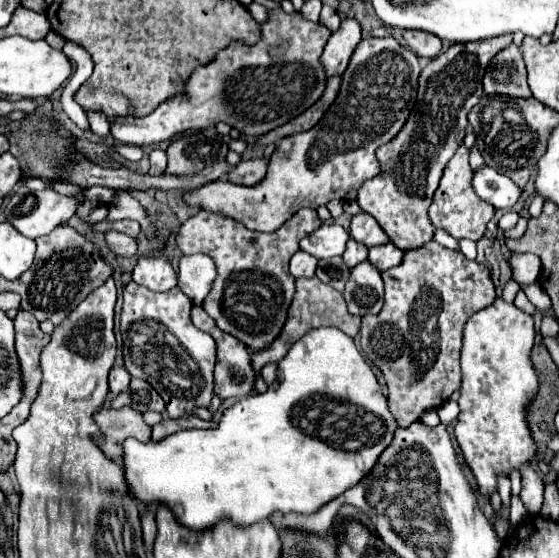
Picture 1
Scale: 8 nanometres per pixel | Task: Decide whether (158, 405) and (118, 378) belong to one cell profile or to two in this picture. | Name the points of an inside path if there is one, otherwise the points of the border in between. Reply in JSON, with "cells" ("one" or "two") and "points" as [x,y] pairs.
{"cells":"two","points":[[115,396],[117,396],[119,393],[122,393],[123,391],[126,391],[129,388],[132,378]]}

